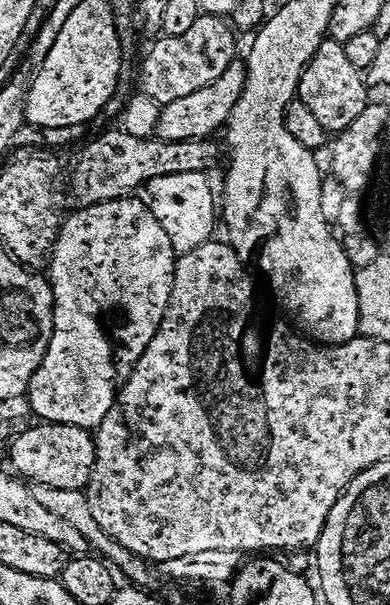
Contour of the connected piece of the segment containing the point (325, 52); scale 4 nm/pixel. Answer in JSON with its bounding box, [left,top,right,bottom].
[308,38,368,133]

